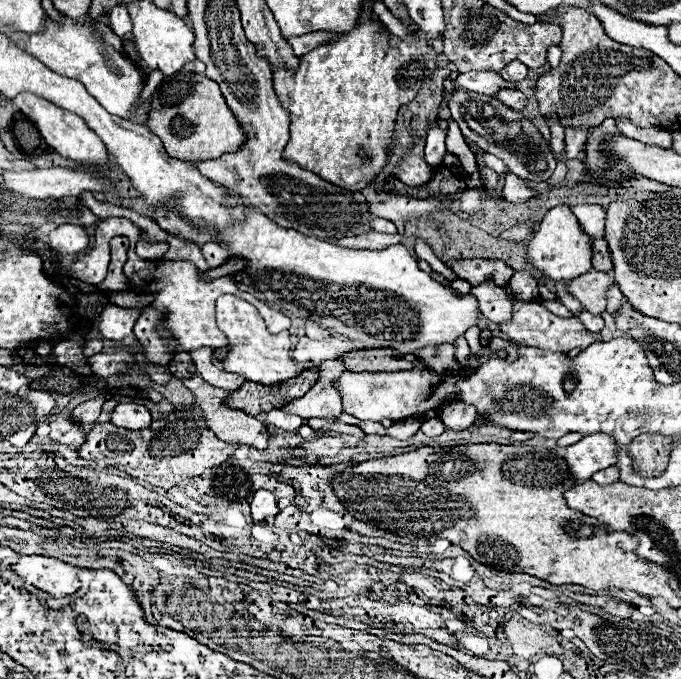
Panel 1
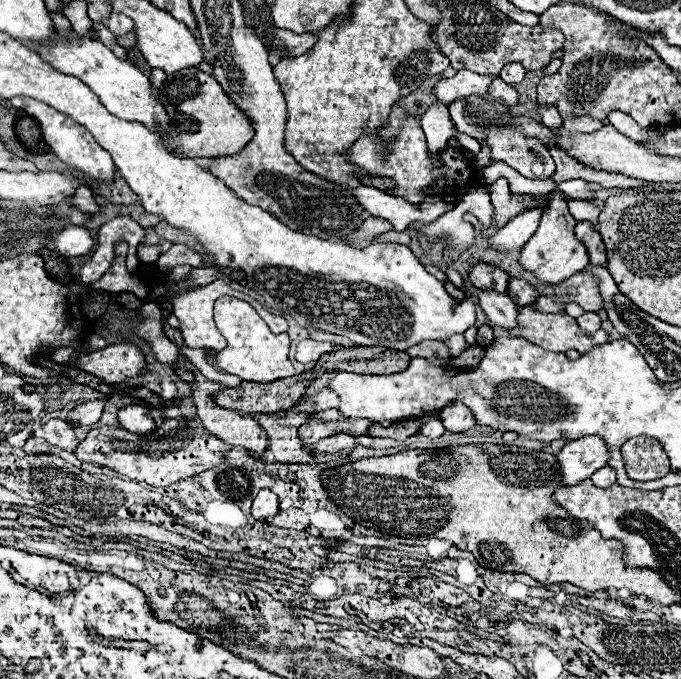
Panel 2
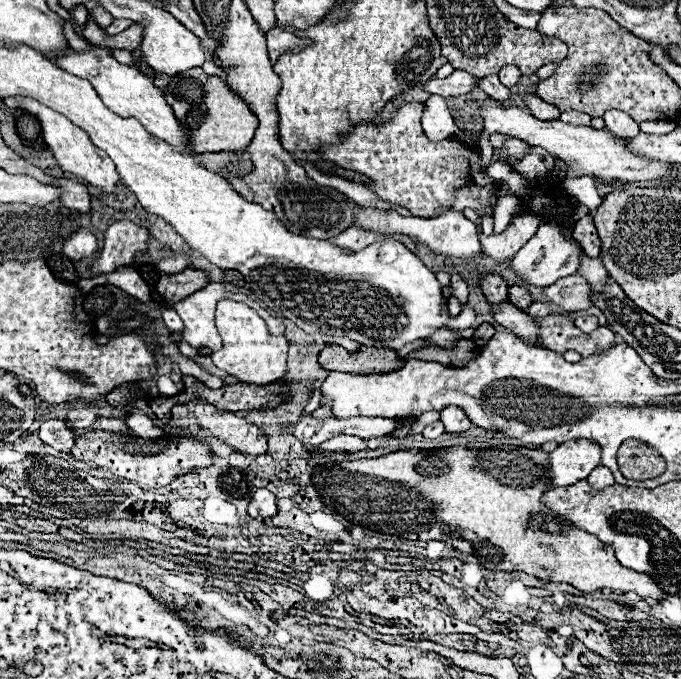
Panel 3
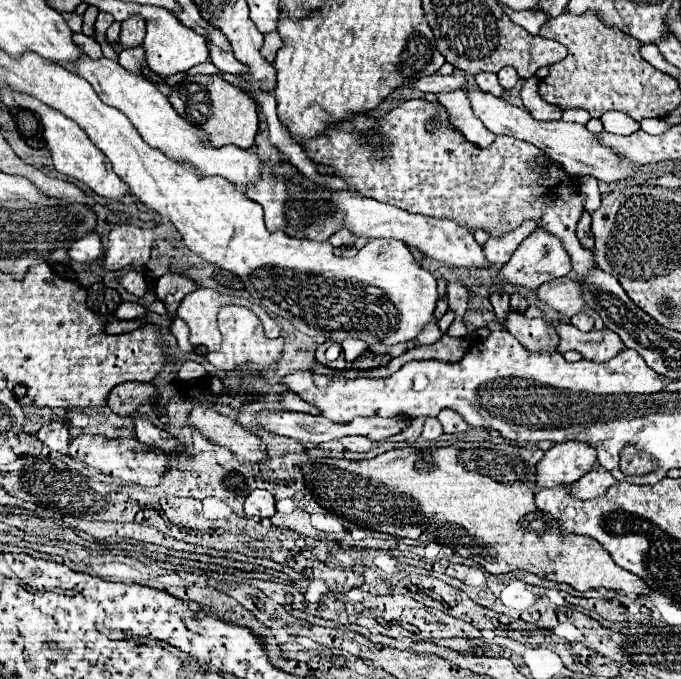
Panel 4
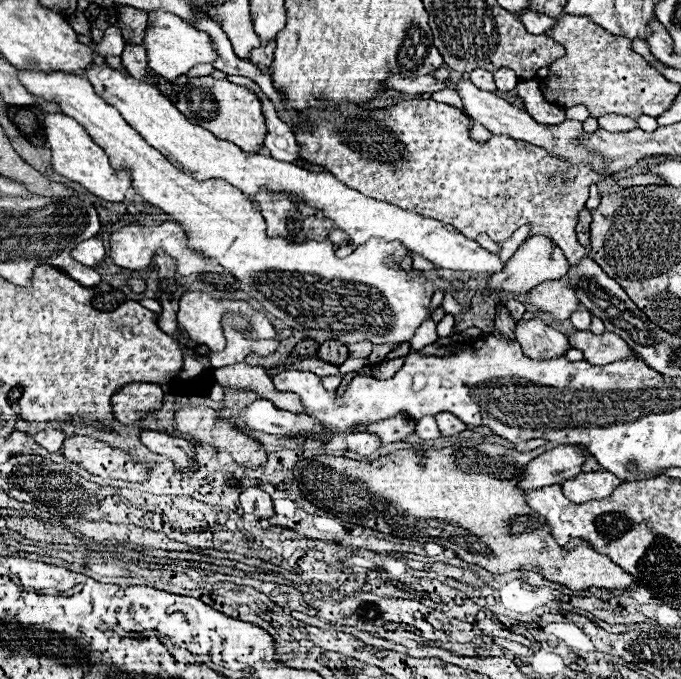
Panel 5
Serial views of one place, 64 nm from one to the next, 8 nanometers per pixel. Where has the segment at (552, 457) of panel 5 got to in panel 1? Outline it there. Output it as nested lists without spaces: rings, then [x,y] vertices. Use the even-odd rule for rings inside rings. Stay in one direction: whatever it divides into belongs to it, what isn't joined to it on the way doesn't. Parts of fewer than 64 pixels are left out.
[[[604,434],[584,436],[580,442],[568,446],[564,454],[570,478],[576,482],[590,480],[594,472],[612,466],[614,458],[616,458],[616,444],[612,444],[612,438]]]

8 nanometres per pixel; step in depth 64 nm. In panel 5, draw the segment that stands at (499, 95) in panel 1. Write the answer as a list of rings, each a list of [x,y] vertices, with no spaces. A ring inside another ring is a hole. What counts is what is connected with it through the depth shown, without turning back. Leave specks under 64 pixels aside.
[[[476,68],[470,72],[470,80],[478,86],[478,88],[484,88],[488,92],[496,92],[496,84],[494,84],[494,78],[492,78],[492,72],[486,72],[482,68]]]

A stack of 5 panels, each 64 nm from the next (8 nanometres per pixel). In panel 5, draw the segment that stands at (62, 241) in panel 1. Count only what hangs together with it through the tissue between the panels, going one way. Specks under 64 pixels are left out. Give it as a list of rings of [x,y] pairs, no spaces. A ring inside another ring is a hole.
[[[100,238],[84,240],[84,244],[78,244],[72,250],[72,258],[78,260],[80,264],[84,264],[84,266],[100,266],[100,264],[104,264],[106,248],[104,248]]]

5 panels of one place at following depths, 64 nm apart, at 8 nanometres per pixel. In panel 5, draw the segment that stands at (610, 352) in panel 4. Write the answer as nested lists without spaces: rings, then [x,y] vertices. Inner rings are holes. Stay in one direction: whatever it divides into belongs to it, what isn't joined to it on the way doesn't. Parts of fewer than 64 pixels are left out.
[[[586,330],[586,332],[576,332],[568,336],[568,340],[570,340],[570,348],[582,350],[584,358],[596,366],[604,366],[604,364],[612,364],[612,362],[628,360],[636,356],[636,352],[628,344],[624,344],[620,336],[612,332],[604,332],[602,336],[596,336]]]

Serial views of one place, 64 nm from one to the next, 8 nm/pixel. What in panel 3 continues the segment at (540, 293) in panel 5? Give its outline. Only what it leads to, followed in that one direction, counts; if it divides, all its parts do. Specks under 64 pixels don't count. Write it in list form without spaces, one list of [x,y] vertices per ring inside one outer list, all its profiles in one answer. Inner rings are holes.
[[[576,274],[560,278],[554,284],[546,286],[544,296],[552,304],[564,308],[564,312],[586,310],[586,308],[592,306],[592,302],[590,302],[590,284],[582,276],[576,276]]]

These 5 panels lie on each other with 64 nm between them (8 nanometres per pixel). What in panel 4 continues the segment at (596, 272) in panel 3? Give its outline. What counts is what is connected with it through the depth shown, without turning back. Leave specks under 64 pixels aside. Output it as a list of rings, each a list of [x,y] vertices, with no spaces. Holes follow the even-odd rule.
[[[406,100],[406,102],[402,102],[398,108],[390,110],[386,116],[374,118],[374,116],[370,116],[370,114],[352,114],[350,118],[346,118],[346,120],[342,120],[342,122],[330,124],[330,128],[326,128],[324,134],[314,136],[314,138],[310,138],[310,140],[304,140],[302,148],[304,148],[306,156],[308,156],[312,162],[316,162],[316,164],[326,164],[326,166],[334,168],[334,176],[342,178],[350,188],[358,190],[362,196],[376,198],[376,200],[380,200],[380,202],[388,202],[388,204],[392,204],[392,206],[404,208],[404,210],[408,210],[408,212],[424,214],[424,216],[430,216],[430,218],[456,220],[456,224],[468,228],[470,234],[474,234],[476,230],[486,230],[492,238],[502,238],[502,236],[506,236],[508,232],[512,232],[514,228],[518,228],[522,222],[534,220],[534,222],[538,224],[538,228],[548,230],[552,236],[556,236],[556,238],[562,242],[562,246],[566,248],[566,252],[568,252],[568,256],[570,256],[570,260],[572,260],[572,266],[574,266],[574,270],[576,270],[578,274],[584,276],[584,272],[588,272],[588,268],[590,268],[592,264],[596,264],[596,262],[592,260],[592,250],[582,248],[582,244],[578,242],[578,238],[576,238],[576,234],[574,234],[574,228],[576,228],[576,224],[578,224],[578,220],[580,220],[580,214],[584,212],[584,194],[580,192],[578,178],[570,176],[558,162],[552,162],[552,160],[548,160],[548,158],[544,158],[544,160],[542,160],[544,164],[540,166],[540,164],[538,164],[538,158],[544,156],[544,152],[542,152],[540,148],[536,148],[536,146],[532,146],[532,144],[528,144],[528,142],[516,140],[516,138],[498,136],[488,148],[478,148],[476,144],[468,142],[468,140],[464,138],[464,134],[450,122],[450,114],[448,114],[448,110],[446,110],[442,104],[428,102],[428,100]],[[434,120],[436,120],[436,130],[428,130],[428,122],[434,122]]]

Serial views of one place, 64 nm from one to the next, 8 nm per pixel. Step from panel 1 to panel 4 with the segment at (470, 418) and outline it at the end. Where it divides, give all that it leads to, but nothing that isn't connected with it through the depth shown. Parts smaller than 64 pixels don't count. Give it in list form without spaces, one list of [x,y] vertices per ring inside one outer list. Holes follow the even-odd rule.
[[[452,410],[440,412],[438,420],[440,420],[440,424],[442,424],[442,428],[444,428],[446,434],[458,434],[458,432],[464,432],[464,430],[470,428],[468,424],[464,424],[462,416],[458,412],[452,412]]]

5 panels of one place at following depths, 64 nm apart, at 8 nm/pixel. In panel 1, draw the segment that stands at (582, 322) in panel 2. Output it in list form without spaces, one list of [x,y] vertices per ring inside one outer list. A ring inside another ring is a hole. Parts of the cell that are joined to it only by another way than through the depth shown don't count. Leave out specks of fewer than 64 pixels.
[[[582,312],[578,318],[584,324],[584,328],[590,332],[600,332],[604,328],[604,320],[600,316],[592,316],[590,312]]]

